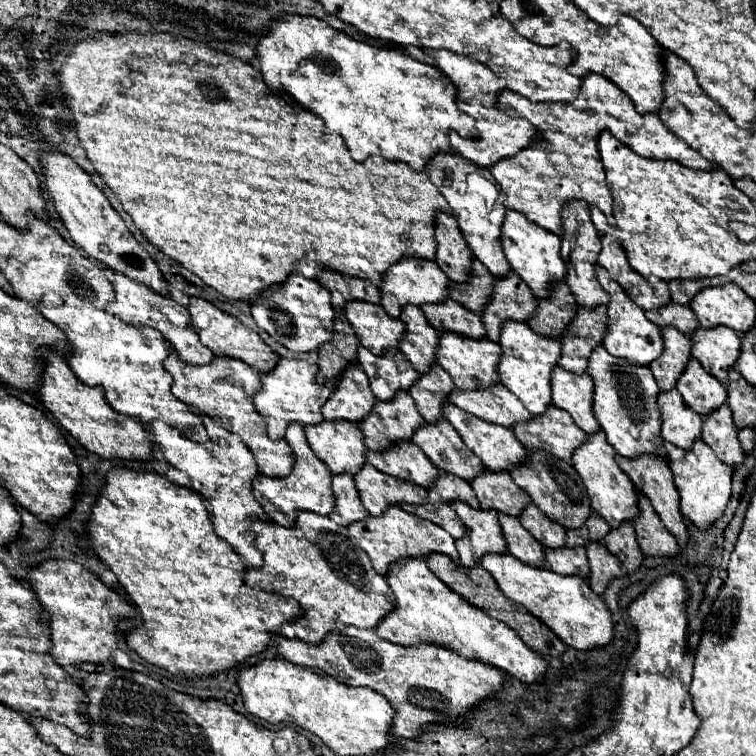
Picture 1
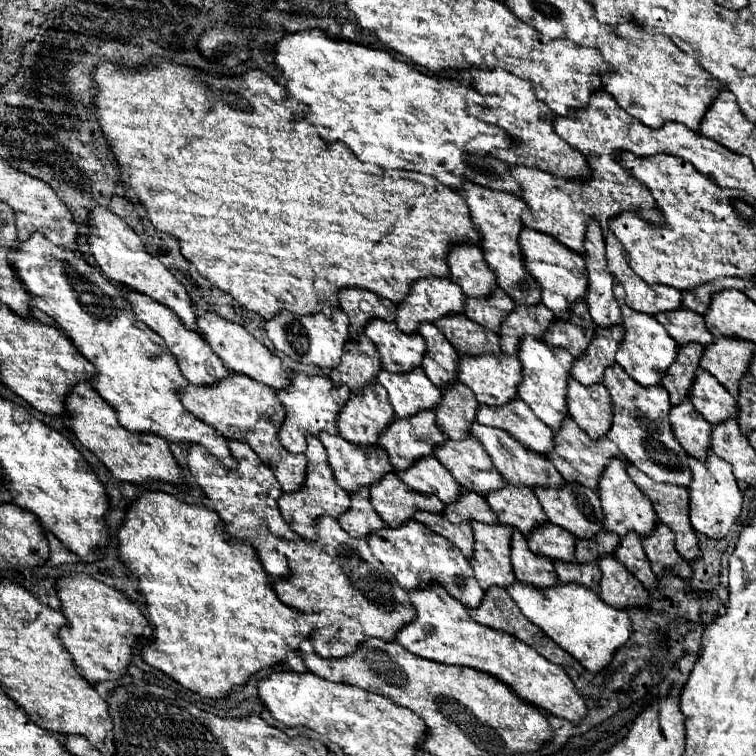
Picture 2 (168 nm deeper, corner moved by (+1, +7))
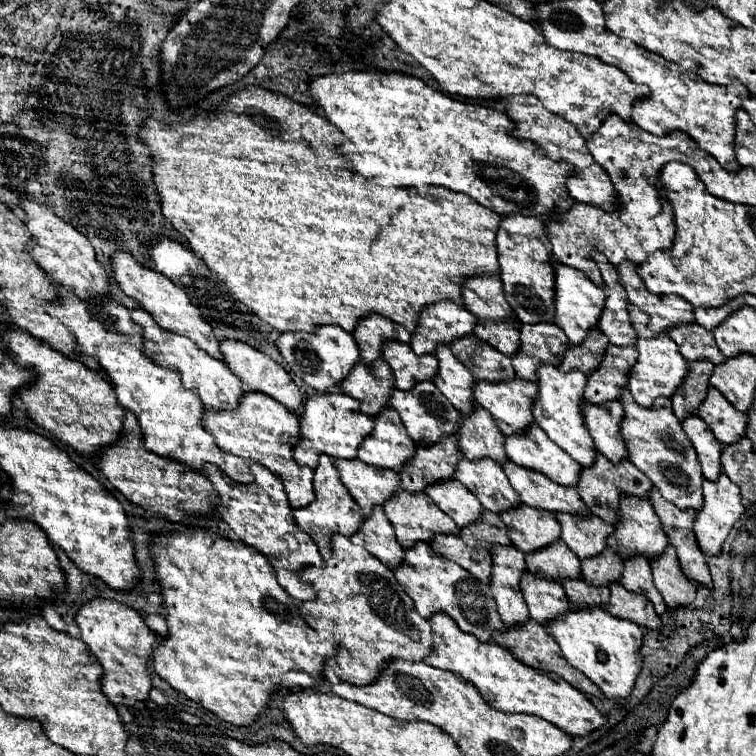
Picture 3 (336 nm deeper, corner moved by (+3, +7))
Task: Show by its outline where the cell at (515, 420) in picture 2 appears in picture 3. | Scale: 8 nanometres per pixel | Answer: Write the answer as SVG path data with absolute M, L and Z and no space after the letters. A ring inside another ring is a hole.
M531 426L525 434L513 434L505 438L505 450L511 462L529 470L539 470L561 486L577 486L581 466L555 446L539 426Z

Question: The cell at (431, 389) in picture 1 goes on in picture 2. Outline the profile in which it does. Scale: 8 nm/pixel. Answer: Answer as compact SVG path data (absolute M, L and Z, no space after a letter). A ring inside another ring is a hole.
M461 382L441 386L441 406L437 406L437 426L447 438L461 440L469 436L469 426L477 410L475 394Z

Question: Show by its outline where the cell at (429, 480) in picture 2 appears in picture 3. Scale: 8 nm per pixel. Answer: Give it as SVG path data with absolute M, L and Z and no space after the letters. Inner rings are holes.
M447 480L447 482L439 482L435 486L429 486L427 496L431 496L431 500L447 514L453 518L453 522L459 528L465 528L473 522L477 522L483 514L483 506L481 502L475 498L475 494L471 494L461 482L457 480Z

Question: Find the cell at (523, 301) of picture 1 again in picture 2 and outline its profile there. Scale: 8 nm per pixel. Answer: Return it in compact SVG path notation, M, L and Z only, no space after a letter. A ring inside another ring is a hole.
M515 304L515 308L503 318L499 326L499 342L501 342L501 352L505 354L517 354L517 340L525 334L541 338L543 332L549 328L553 322L555 314L543 304Z

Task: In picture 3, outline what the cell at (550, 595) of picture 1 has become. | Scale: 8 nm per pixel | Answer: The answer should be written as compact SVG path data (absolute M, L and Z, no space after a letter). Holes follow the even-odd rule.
M573 608L573 610L569 610L569 614L565 618L557 618L553 622L549 622L549 632L561 646L565 660L573 668L583 672L591 682L595 682L607 698L627 698L631 694L635 678L641 672L641 664L643 664L643 656L639 654L639 650L643 646L643 628L639 624L629 622L629 620L619 620L611 614L607 614L603 608L591 608L591 610Z

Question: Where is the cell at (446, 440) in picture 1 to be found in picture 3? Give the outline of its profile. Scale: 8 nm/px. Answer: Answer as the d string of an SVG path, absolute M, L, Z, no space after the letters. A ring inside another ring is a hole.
M463 458L457 466L455 478L463 486L467 486L487 510L495 514L521 506L519 494L511 490L501 464L493 462L491 458L481 458L477 462L469 462L467 458Z

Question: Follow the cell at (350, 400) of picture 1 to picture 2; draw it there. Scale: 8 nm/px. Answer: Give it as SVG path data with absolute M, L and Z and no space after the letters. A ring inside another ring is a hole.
M369 382L359 394L353 394L345 402L341 414L337 414L339 434L353 444L377 444L379 432L395 418L393 406L389 406L387 394L379 384Z

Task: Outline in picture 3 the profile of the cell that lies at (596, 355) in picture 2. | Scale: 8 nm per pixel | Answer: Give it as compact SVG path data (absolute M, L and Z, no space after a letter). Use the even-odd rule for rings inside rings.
M607 346L601 366L587 376L585 400L589 404L603 404L609 400L619 400L619 390L627 388L627 374L635 364L635 346Z

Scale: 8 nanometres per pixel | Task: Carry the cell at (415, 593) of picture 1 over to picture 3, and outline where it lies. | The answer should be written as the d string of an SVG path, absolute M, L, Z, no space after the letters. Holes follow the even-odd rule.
M435 614L431 618L431 628L435 654L427 656L425 662L433 668L453 672L455 676L477 686L479 694L495 710L539 716L555 724L569 736L587 736L591 730L597 730L605 724L603 714L589 702L589 698L581 690L575 690L565 680L551 680L545 672L527 668L523 662L515 660L509 650L503 650L493 642L477 642L473 634L463 634L447 614Z

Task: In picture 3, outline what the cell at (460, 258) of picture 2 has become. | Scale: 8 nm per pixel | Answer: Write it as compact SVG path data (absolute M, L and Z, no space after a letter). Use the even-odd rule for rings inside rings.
M473 276L463 284L463 300L467 310L475 314L479 320L499 322L499 318L507 318L507 314L515 314L507 300L503 298L503 282L495 276Z

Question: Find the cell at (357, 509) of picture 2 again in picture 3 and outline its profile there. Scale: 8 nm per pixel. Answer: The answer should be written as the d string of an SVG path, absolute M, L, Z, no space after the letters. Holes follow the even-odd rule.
M375 508L371 518L363 520L361 530L351 536L351 542L363 546L369 554L379 558L391 570L403 560L403 548L399 546L395 530L387 520L383 508Z

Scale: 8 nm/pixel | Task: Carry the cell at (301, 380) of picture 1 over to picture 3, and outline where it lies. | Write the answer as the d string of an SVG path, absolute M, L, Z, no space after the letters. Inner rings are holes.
M335 392L335 394L317 394L317 396L307 398L305 412L303 412L303 416L299 416L299 424L303 430L303 438L293 448L293 458L299 466L315 468L319 464L321 454L327 454L335 460L339 460L339 458L355 460L359 442L363 442L363 438L367 438L367 434L371 434L373 418L367 418L365 414L361 414L359 400L355 400L343 392Z

